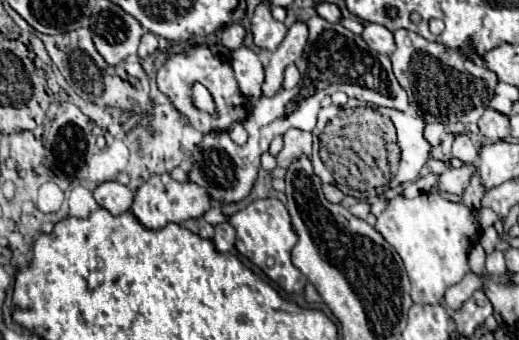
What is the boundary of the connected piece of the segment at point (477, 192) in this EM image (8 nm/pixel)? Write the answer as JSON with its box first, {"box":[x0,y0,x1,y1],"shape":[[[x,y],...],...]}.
{"box":[462,171,484,211],"shape":[[[474,171],[472,173],[472,177],[470,177],[470,185],[466,187],[466,191],[462,193],[462,199],[464,199],[464,203],[470,207],[470,209],[474,209],[474,211],[478,211],[476,207],[480,205],[480,199],[482,199],[482,195],[484,195],[484,185],[482,185],[482,181],[480,181],[480,175],[478,175],[478,171]]]}

